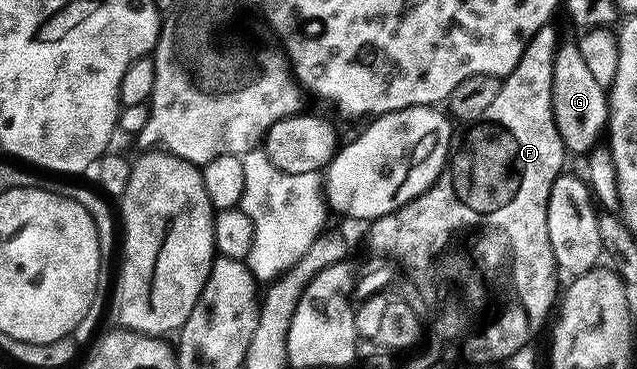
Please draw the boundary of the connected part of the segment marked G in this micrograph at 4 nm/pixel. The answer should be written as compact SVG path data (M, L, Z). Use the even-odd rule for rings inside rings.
M573 40L570 42L562 41L557 47L555 72L553 73L553 119L559 128L559 136L563 140L565 149L570 155L588 155L600 143L597 142L600 138L602 141L609 124L609 100L606 87L599 85L595 76L591 76L587 63L584 62L583 55L579 53L576 41Z

